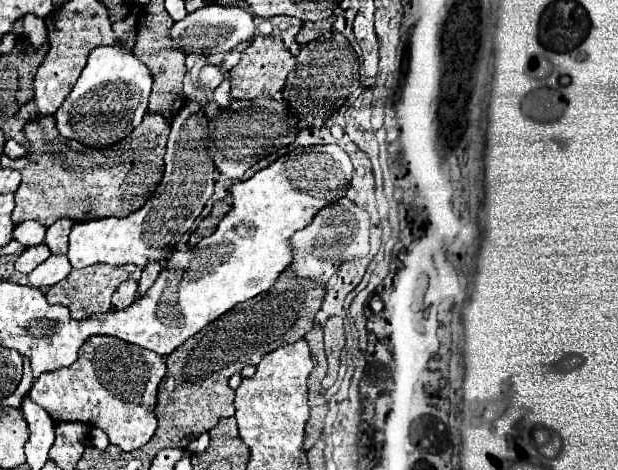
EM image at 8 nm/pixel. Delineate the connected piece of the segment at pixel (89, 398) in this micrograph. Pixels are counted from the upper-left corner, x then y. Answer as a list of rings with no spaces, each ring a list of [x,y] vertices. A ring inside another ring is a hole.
[[[92,335],[80,347],[78,359],[74,361],[74,365],[60,369],[56,373],[42,373],[40,379],[32,385],[28,397],[36,401],[40,407],[44,407],[56,423],[78,421],[90,427],[98,427],[108,435],[112,445],[118,445],[124,451],[134,451],[144,447],[152,439],[154,431],[158,429],[154,407],[156,407],[158,383],[162,381],[164,373],[166,373],[166,363],[160,355],[148,349],[124,343],[122,339],[116,339],[110,335]]]

